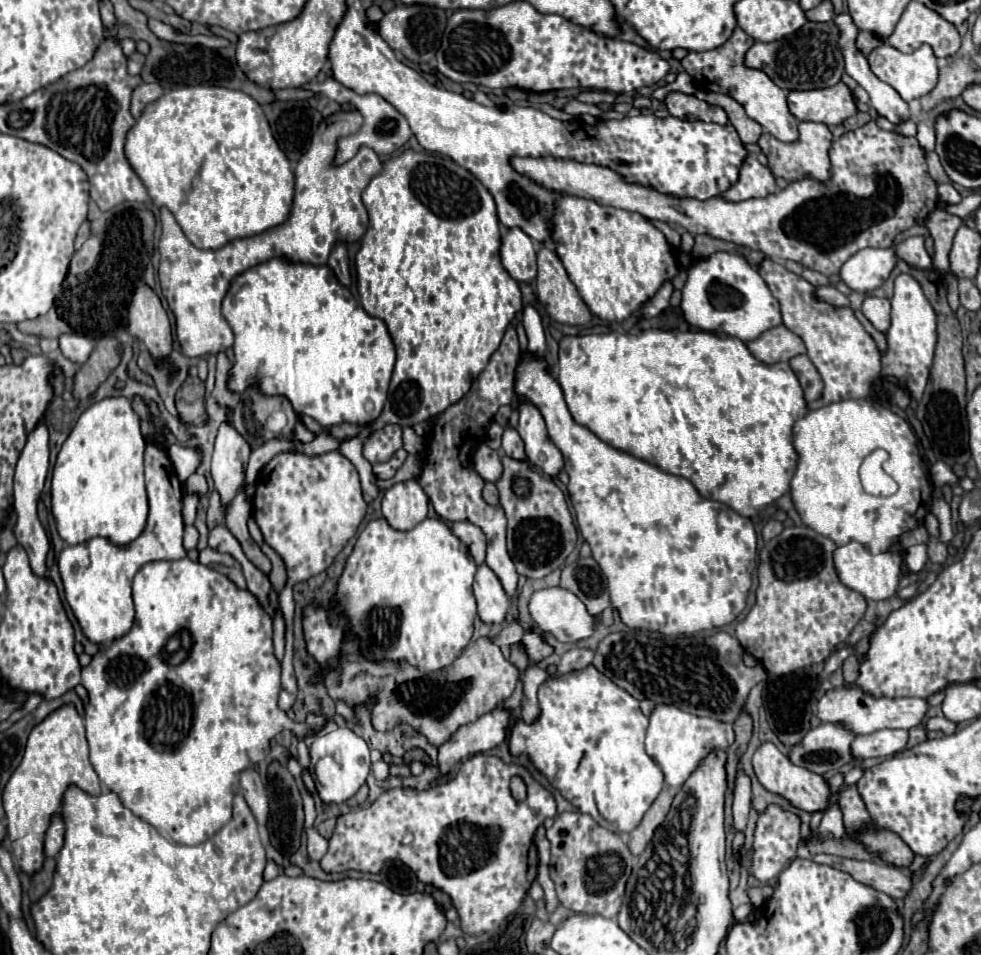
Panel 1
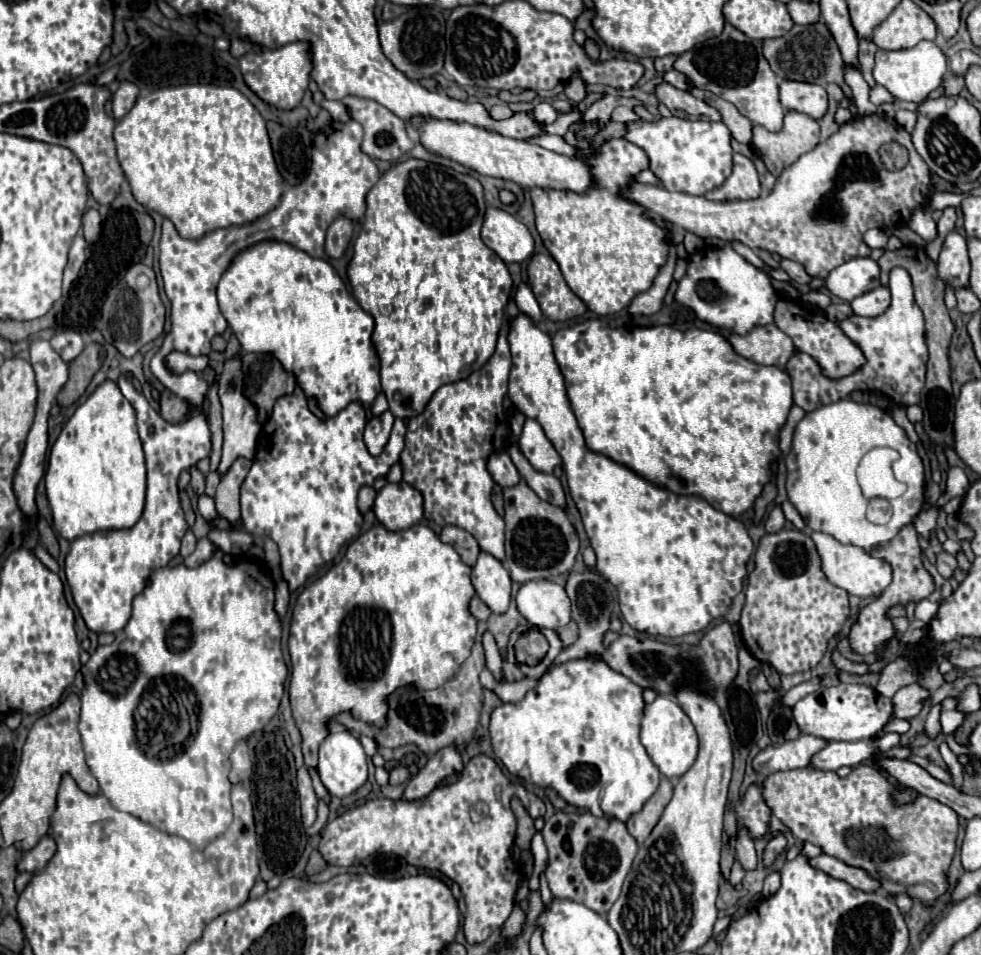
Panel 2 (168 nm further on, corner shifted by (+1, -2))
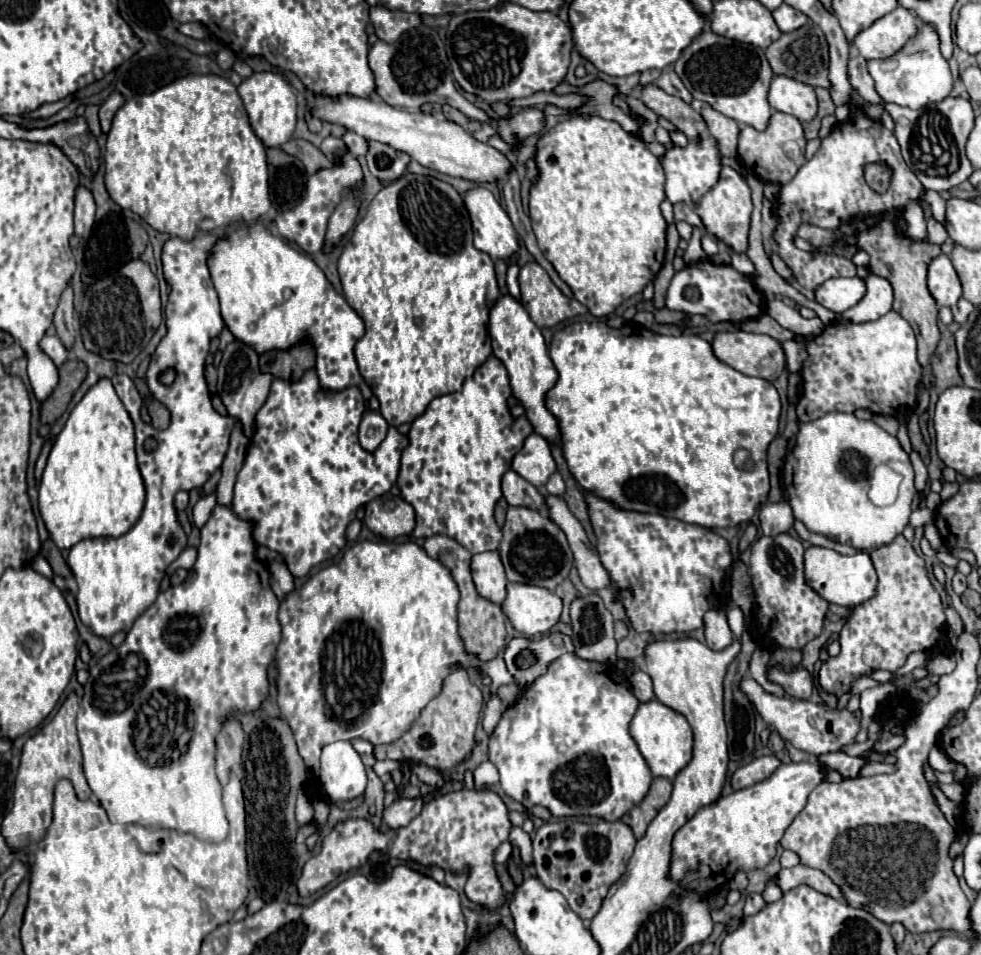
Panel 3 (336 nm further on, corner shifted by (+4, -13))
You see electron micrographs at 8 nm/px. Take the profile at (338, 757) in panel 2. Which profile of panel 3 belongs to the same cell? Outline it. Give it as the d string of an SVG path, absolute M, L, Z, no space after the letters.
M333 742L323 748L319 780L333 802L351 800L365 792L365 766L351 742Z

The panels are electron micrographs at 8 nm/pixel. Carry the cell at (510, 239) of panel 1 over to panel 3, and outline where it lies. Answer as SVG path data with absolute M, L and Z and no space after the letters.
M471 188L463 194L465 208L473 226L473 244L477 250L495 258L511 258L519 250L513 224L495 196L483 188Z

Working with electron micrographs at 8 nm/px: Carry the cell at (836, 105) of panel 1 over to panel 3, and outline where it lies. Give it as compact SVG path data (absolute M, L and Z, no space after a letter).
M775 76L769 86L769 104L771 108L791 114L801 122L809 122L817 114L817 98L809 84L787 76Z

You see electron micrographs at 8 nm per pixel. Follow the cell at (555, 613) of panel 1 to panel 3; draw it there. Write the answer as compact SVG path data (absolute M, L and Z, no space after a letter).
M507 584L507 596L501 604L505 616L513 624L515 630L519 630L525 636L535 636L539 632L549 632L551 626L561 616L561 598L549 592L547 588L533 586L533 584Z

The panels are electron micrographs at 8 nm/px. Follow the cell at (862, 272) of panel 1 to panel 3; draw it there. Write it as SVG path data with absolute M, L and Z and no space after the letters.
M857 276L833 278L815 288L815 300L821 306L825 306L837 314L855 306L863 298L863 294L865 294L865 282Z

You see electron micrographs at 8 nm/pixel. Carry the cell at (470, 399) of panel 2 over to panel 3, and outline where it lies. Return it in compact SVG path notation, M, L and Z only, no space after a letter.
M491 354L485 364L481 364L477 372L465 380L459 392L437 396L413 422L409 430L409 446L401 456L401 472L397 480L401 498L415 508L415 528L411 532L411 538L445 534L465 546L471 554L499 548L502 531L493 518L493 510L497 500L503 496L501 478L505 472L511 470L513 456L523 448L525 438L533 434L533 426L525 416L511 416L507 406L509 396L511 386L507 370L503 362Z

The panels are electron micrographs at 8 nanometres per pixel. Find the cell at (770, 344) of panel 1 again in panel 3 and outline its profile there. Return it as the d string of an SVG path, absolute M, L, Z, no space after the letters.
M743 330L717 332L711 346L713 346L715 356L721 362L725 362L727 366L731 366L737 372L747 374L747 376L757 376L757 378L763 378L767 382L775 382L777 376L785 370L785 354L783 354L781 344L777 340L773 340L771 336L765 336L765 334L749 334Z

